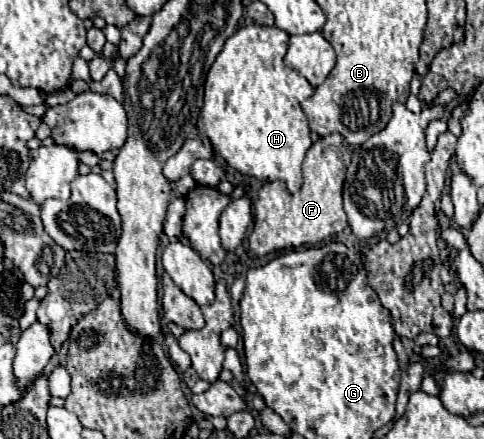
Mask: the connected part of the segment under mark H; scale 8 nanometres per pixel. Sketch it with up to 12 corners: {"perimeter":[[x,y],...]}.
{"perimeter":[[252,24],[208,72],[198,127],[242,176],[302,186],[314,88]]}

